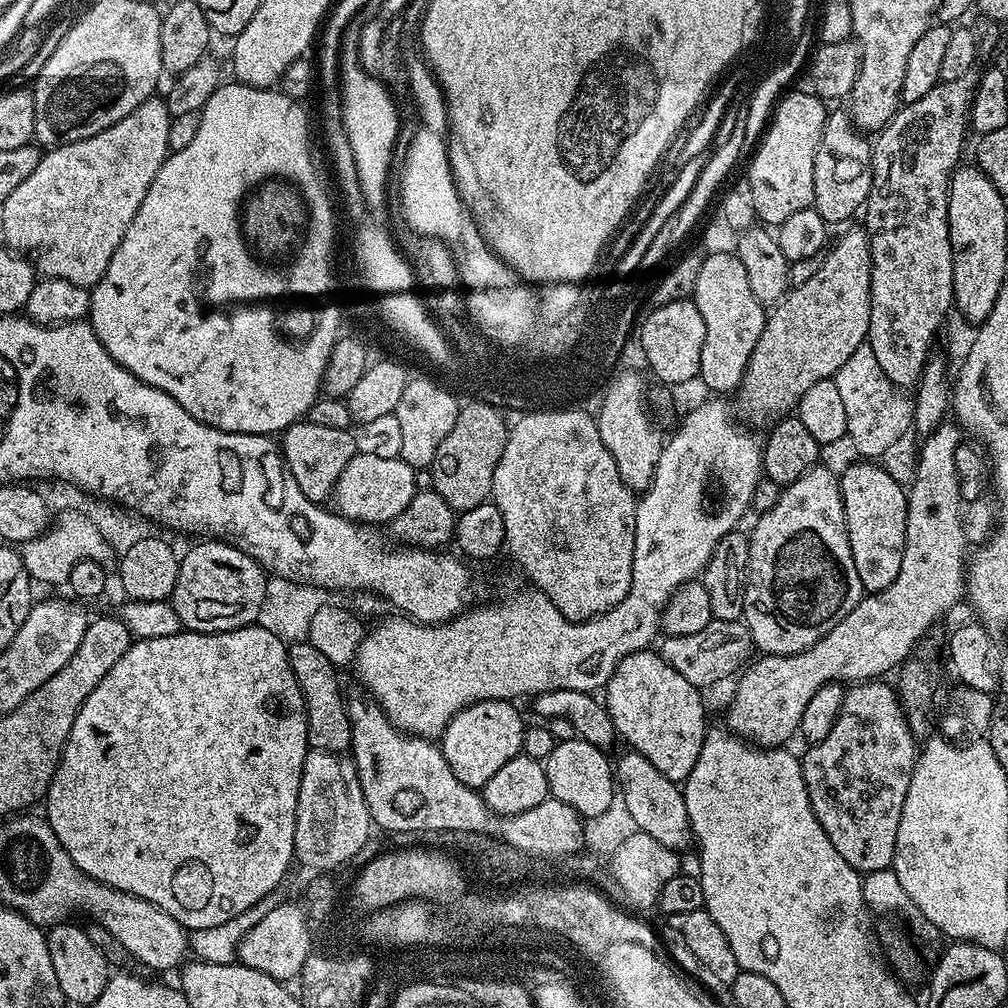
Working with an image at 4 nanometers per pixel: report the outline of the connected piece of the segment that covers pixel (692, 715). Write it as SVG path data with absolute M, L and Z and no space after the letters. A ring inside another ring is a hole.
M656 650L635 652L622 662L614 670L614 674L608 679L602 692L602 703L608 709L610 718L616 727L617 737L625 740L627 747L633 752L642 754L654 770L666 774L666 778L683 782L687 780L690 770L694 770L694 762L698 762L698 754L702 750L706 723L704 724L704 700L700 697L701 689L692 685L674 670Z

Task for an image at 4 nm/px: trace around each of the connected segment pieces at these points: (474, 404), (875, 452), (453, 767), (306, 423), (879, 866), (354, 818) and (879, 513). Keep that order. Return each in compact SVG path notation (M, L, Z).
M480 400L465 403L454 422L454 430L450 430L450 434L446 434L446 438L442 438L442 446L438 446L438 454L434 454L434 462L430 469L432 488L458 514L474 510L492 495L494 466L498 466L498 458L502 458L502 450L508 441L510 424L509 421L504 421L504 416L505 413L501 409L494 405L484 404Z
M866 342L854 350L854 354L839 368L833 380L845 405L847 436L854 442L855 450L861 457L883 457L888 447L909 435L913 427L913 405L909 397L883 373L873 348Z
M480 700L463 708L444 728L442 751L454 778L466 786L483 789L485 782L494 778L506 762L521 755L526 720L520 717L515 703L507 700Z
M306 418L297 420L295 424L284 429L282 433L284 464L290 470L290 474L294 474L298 490L302 490L302 494L306 494L308 500L323 505L331 497L338 478L342 478L342 470L346 470L346 462L350 462L350 458L357 454L358 445L352 435L349 430L318 426Z
M880 678L853 683L845 691L834 730L830 730L822 742L811 745L809 752L802 756L810 806L822 830L826 830L826 838L834 842L834 850L861 874L893 867L899 820L918 753L917 737L908 724L897 689L884 683L888 682Z
M309 751L302 766L302 782L298 790L298 810L294 826L295 859L300 860L316 874L328 874L332 868L340 868L348 864L368 844L368 831L373 831L372 819L368 817L366 798L362 794L362 786L356 777L356 766L351 759L339 752Z
M853 462L848 469L839 473L839 478L850 554L854 554L858 578L865 593L880 592L890 586L890 582L894 582L902 570L908 517L905 485L894 482L880 462Z

